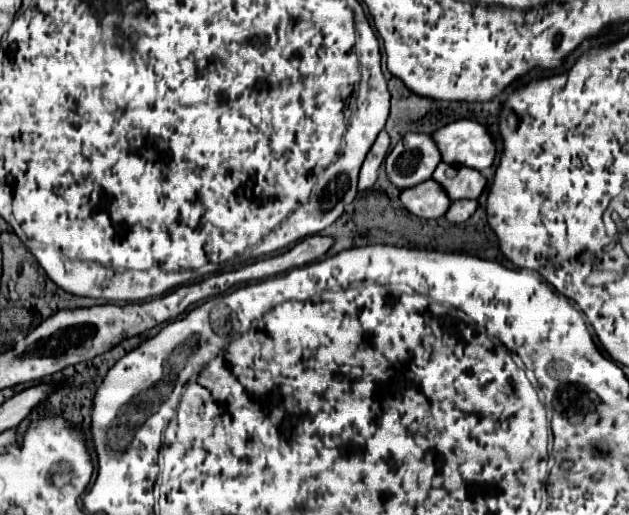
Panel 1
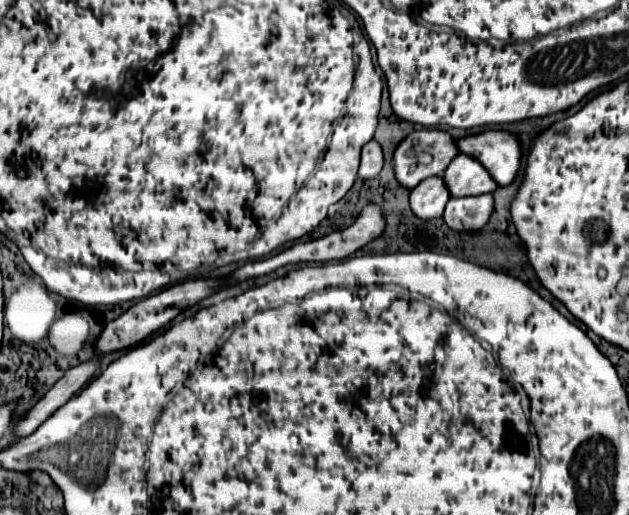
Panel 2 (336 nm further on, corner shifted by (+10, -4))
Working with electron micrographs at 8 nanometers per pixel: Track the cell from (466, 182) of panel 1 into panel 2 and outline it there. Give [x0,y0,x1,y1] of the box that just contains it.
[444,155,498,197]

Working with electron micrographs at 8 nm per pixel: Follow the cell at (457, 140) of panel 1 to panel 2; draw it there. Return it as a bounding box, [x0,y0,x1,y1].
[456,131,520,185]

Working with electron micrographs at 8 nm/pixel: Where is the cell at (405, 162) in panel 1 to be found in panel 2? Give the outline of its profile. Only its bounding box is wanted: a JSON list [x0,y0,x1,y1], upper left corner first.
[394,129,458,189]

